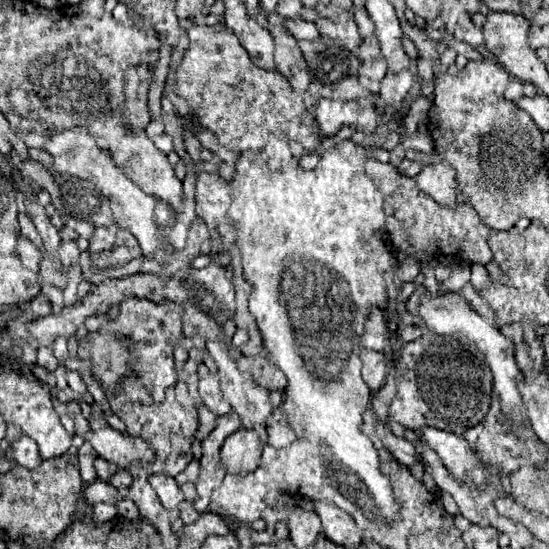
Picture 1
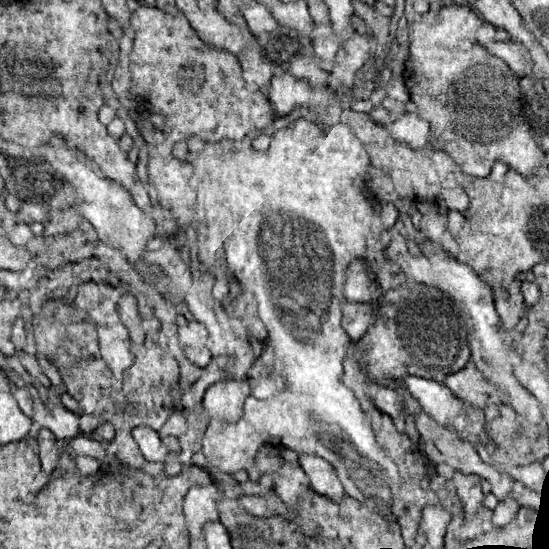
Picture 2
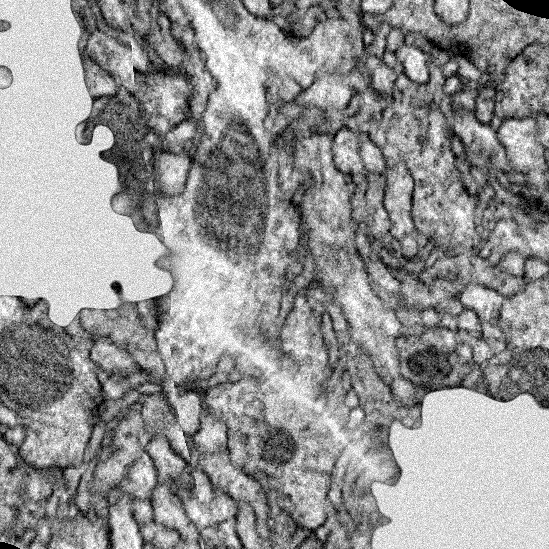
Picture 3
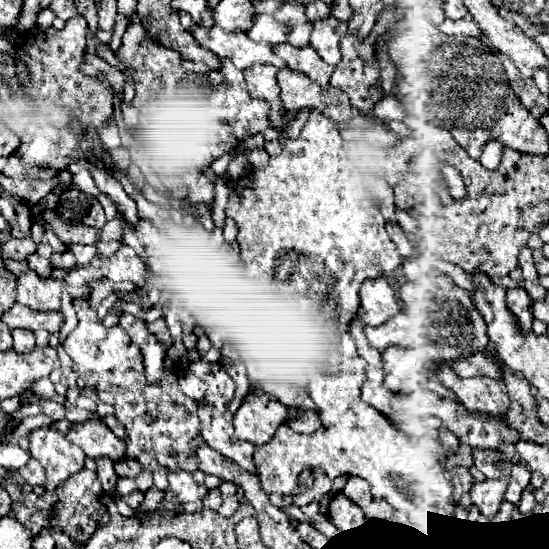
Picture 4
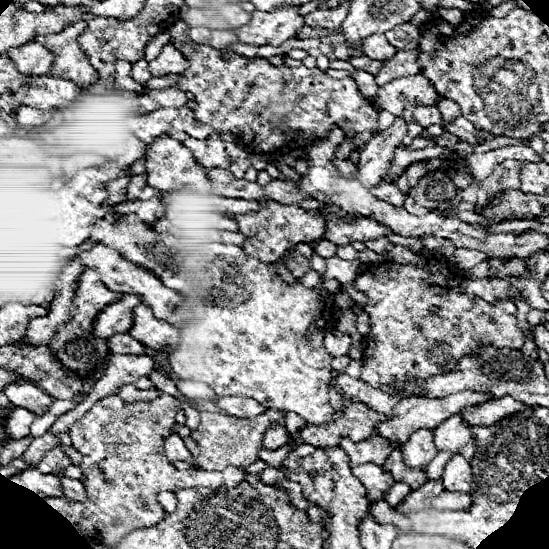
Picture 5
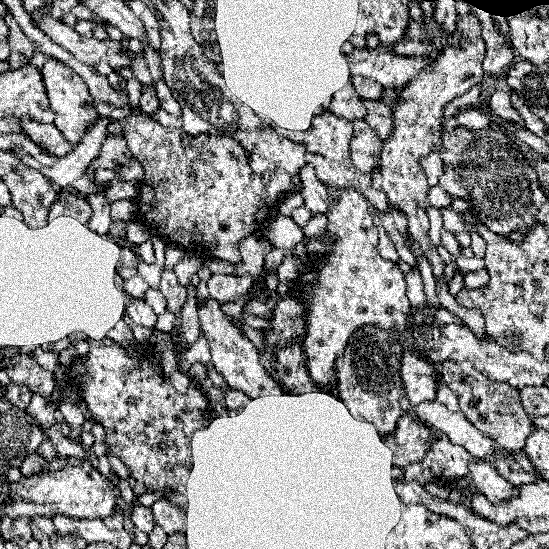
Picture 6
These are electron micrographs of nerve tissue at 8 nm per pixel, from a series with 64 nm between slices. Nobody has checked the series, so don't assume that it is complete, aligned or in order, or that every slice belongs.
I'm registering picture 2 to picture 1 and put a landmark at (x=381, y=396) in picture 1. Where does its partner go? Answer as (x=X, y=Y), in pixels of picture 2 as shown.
(x=361, y=345)

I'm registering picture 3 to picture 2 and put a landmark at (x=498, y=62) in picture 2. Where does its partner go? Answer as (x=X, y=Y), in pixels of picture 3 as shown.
(x=7, y=402)

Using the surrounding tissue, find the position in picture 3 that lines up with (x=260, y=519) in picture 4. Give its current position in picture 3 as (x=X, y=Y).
(x=357, y=8)

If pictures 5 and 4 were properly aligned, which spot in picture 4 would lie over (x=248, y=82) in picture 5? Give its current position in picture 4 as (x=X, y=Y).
(x=142, y=414)

